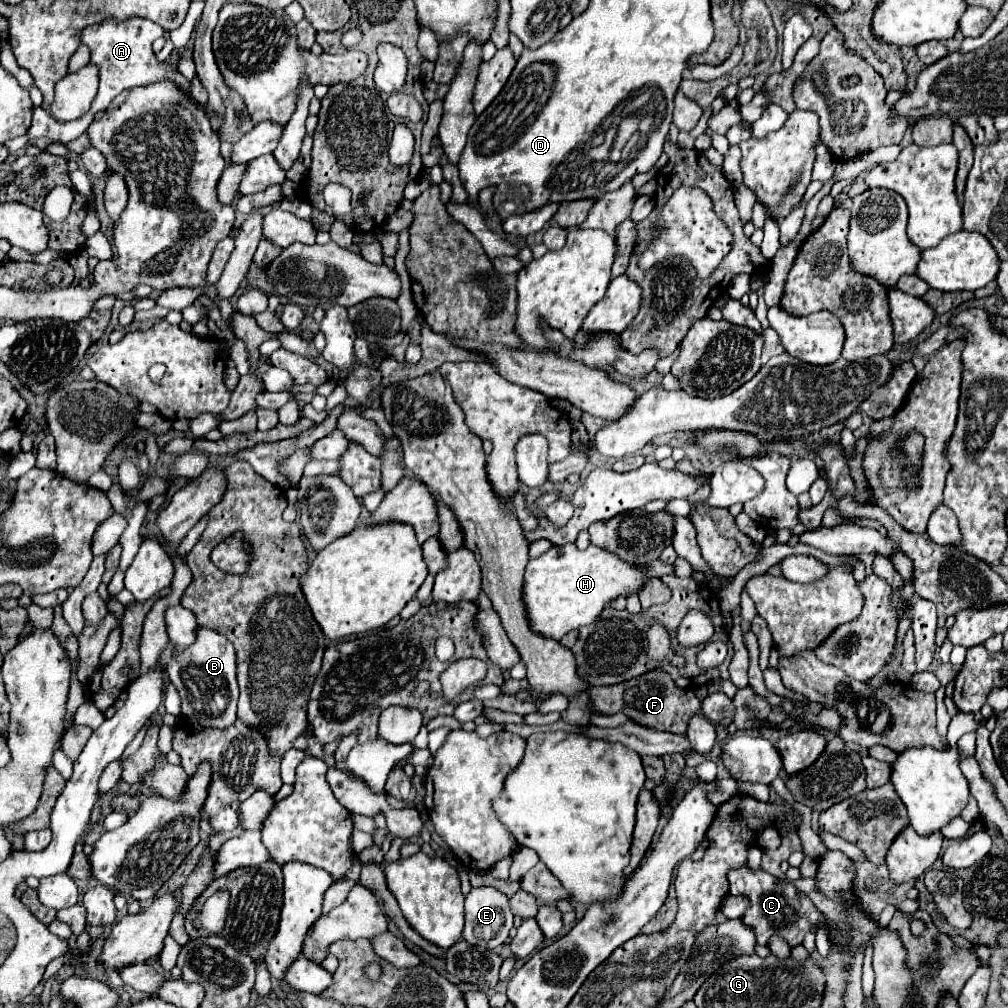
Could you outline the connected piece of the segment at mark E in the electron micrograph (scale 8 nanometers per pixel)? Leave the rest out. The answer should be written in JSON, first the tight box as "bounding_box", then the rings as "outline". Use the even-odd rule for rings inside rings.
{"bounding_box":[463,887,513,949],"outline":[[[477,887],[465,897],[463,941],[469,945],[495,949],[505,943],[513,927],[509,899],[493,887]]]}

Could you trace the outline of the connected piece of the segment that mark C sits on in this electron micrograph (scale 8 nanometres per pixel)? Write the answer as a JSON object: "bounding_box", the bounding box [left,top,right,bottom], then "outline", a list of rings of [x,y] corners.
{"bounding_box":[729,865,825,947],"outline":[[[747,865],[731,869],[729,871],[729,887],[731,887],[729,889],[731,895],[743,895],[749,899],[749,907],[745,909],[741,921],[755,931],[759,945],[767,945],[771,935],[779,935],[791,947],[795,947],[803,941],[807,931],[817,931],[817,925],[821,921],[825,921],[823,913],[819,913],[817,907],[809,901],[809,897],[803,895],[801,891],[797,891],[793,887],[793,883],[777,879],[763,869],[753,871]]]}

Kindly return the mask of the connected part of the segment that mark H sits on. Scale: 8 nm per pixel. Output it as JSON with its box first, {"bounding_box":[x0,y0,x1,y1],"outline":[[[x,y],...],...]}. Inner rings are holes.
{"bounding_box":[523,543,647,641],"outline":[[[573,543],[561,545],[561,547],[551,547],[541,557],[531,559],[527,563],[527,567],[525,567],[523,605],[525,605],[529,627],[533,629],[533,633],[539,633],[541,637],[559,641],[571,629],[577,629],[577,627],[593,623],[595,617],[605,609],[605,605],[609,601],[617,599],[619,595],[629,597],[633,593],[639,593],[639,589],[643,587],[645,581],[647,581],[647,577],[635,565],[625,563],[617,555],[613,555],[609,551],[603,551],[603,549],[595,547],[595,545],[589,545],[585,551],[579,551]]]}

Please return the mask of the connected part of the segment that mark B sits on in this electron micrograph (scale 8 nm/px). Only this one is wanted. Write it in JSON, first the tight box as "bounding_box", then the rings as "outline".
{"bounding_box":[159,627,239,729],"outline":[[[199,627],[197,641],[183,649],[181,653],[173,653],[173,645],[167,645],[159,655],[161,665],[165,665],[165,673],[169,681],[177,687],[181,695],[181,715],[189,721],[199,721],[203,727],[219,727],[225,729],[233,725],[237,719],[237,699],[239,687],[235,679],[235,649],[225,637],[213,633],[211,629]]]}

